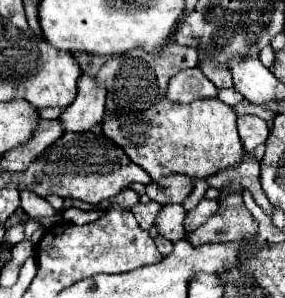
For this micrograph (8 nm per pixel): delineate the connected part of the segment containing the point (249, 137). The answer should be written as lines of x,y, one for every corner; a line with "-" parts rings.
237,114
237,126
239,126
239,136
243,142
243,148
247,152
255,150
269,136
267,122
261,120
259,116
253,116
253,114

